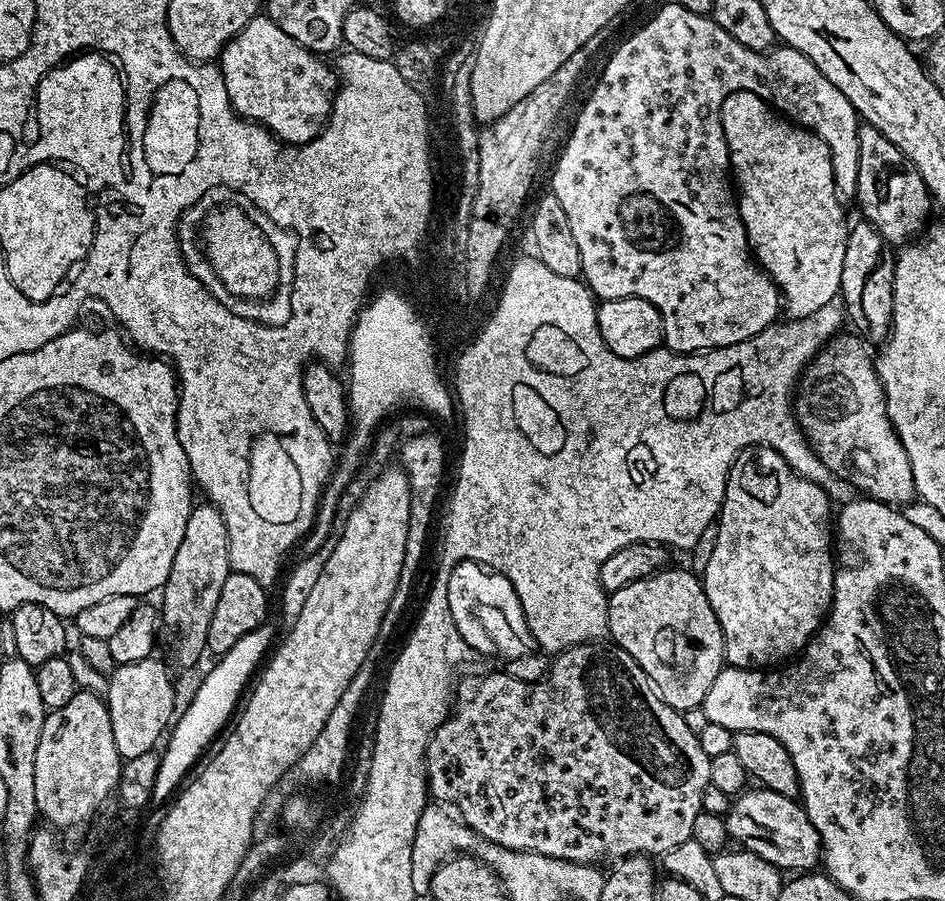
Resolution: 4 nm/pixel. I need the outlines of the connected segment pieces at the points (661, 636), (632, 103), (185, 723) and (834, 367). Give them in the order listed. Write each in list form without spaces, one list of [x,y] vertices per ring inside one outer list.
[[[669,566],[663,572],[630,582],[630,586],[622,586],[622,590],[611,593],[608,597],[607,631],[611,643],[626,650],[626,654],[630,654],[630,658],[642,666],[661,698],[681,714],[703,705],[706,690],[714,686],[714,678],[718,678],[721,668],[726,664],[722,626],[710,606],[710,598],[706,598],[701,577],[685,568]]]
[[[668,2],[665,8],[660,8],[629,40],[624,40],[616,48],[616,53],[604,64],[588,101],[580,108],[576,116],[576,125],[556,160],[556,169],[552,172],[551,195],[562,202],[562,210],[566,210],[566,218],[570,221],[570,230],[574,234],[574,242],[578,251],[582,253],[582,279],[592,291],[593,297],[600,300],[610,298],[646,298],[662,314],[664,323],[664,344],[677,354],[696,354],[701,350],[725,348],[738,342],[746,342],[754,338],[763,328],[771,328],[777,323],[776,315],[782,312],[782,297],[776,283],[764,273],[764,269],[756,263],[748,246],[748,235],[740,217],[740,206],[737,193],[734,191],[733,181],[730,179],[730,165],[728,162],[728,147],[724,141],[722,130],[722,102],[735,92],[758,92],[763,94],[773,108],[779,110],[793,124],[806,126],[830,150],[836,194],[841,201],[852,202],[856,199],[856,183],[858,182],[858,134],[861,119],[856,115],[854,106],[850,106],[850,98],[806,58],[798,50],[787,46],[770,48],[766,52],[750,50],[730,38],[718,22],[714,22],[711,15],[693,14],[674,2]]]
[[[270,622],[260,624],[250,634],[240,638],[227,651],[227,654],[215,661],[216,666],[205,676],[190,704],[185,708],[184,714],[182,716],[180,714],[173,723],[168,734],[170,738],[166,748],[160,754],[159,768],[151,797],[153,803],[157,804],[165,799],[166,802],[177,791],[177,788],[191,773],[190,768],[197,762],[210,742],[217,735],[218,738],[221,735],[220,730],[224,726],[226,728],[231,721],[249,683],[248,678],[253,671],[253,674],[257,671],[275,641],[276,630],[271,624]]]
[[[837,334],[816,353],[816,359],[811,364],[805,367],[802,373],[802,379],[798,385],[798,391],[794,396],[794,411],[796,421],[800,423],[800,431],[804,433],[808,443],[812,445],[812,451],[819,456],[821,462],[825,464],[828,471],[833,476],[841,481],[847,482],[853,489],[861,488],[861,493],[869,494],[875,499],[882,499],[885,503],[890,503],[894,506],[907,506],[917,499],[916,487],[914,486],[914,478],[912,477],[912,467],[910,466],[910,458],[906,456],[906,450],[902,446],[902,442],[898,438],[898,434],[894,430],[894,426],[888,417],[888,407],[884,401],[884,387],[880,385],[880,375],[876,372],[876,366],[873,357],[868,356],[868,352],[855,340],[857,337],[844,336],[845,334]]]

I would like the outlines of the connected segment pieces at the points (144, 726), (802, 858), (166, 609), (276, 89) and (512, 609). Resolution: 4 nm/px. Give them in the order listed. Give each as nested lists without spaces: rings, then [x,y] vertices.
[[[148,657],[115,665],[108,676],[109,688],[104,700],[111,718],[114,742],[123,761],[153,751],[160,734],[165,733],[175,715],[174,688],[168,670],[156,659]]]
[[[752,786],[731,801],[726,823],[729,837],[733,841],[736,839],[741,849],[758,854],[758,858],[766,858],[775,868],[812,870],[821,863],[820,835],[799,799],[791,800],[763,786]]]
[[[197,503],[186,522],[186,534],[182,534],[182,546],[178,546],[178,554],[174,554],[174,566],[170,566],[168,581],[162,589],[164,605],[159,605],[158,608],[163,627],[164,624],[168,627],[165,632],[163,629],[162,644],[168,647],[168,652],[178,667],[192,668],[199,662],[200,655],[205,655],[210,618],[214,618],[214,606],[218,606],[218,594],[222,594],[222,585],[226,583],[228,573],[231,571],[226,522],[213,504]]]
[[[257,14],[225,44],[218,57],[218,67],[224,79],[228,101],[238,115],[261,124],[277,140],[299,146],[309,144],[319,136],[320,129],[332,115],[332,97],[338,87],[338,76],[324,60],[327,59],[294,42],[294,38],[290,38],[290,34],[286,34],[286,30],[282,30],[282,26],[274,23],[268,15]]]
[[[462,560],[455,564],[448,573],[448,605],[458,634],[462,634],[466,646],[473,653],[481,652],[484,656],[504,655],[504,658],[511,658],[523,652],[537,651],[536,639],[532,637],[532,631],[524,617],[522,602],[510,578],[506,578],[493,568],[488,568],[485,564],[475,564],[473,560]]]

